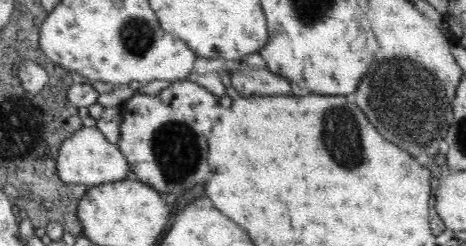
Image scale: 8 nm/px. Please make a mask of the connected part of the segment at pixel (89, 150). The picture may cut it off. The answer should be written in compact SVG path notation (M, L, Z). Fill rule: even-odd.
M82 127L64 140L58 155L58 175L64 183L72 183L89 188L106 183L116 183L127 180L130 166L126 157L120 152L115 143L110 143L98 128Z

